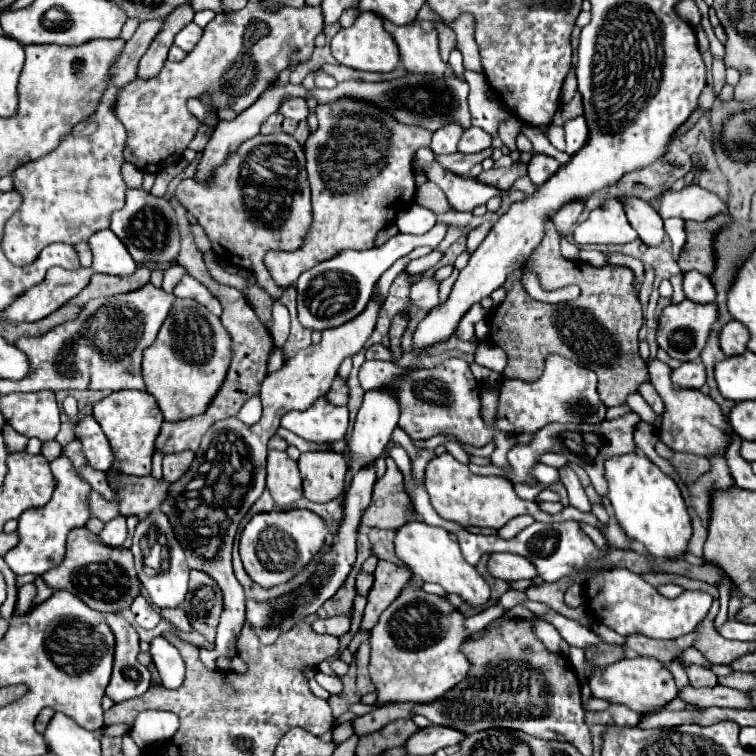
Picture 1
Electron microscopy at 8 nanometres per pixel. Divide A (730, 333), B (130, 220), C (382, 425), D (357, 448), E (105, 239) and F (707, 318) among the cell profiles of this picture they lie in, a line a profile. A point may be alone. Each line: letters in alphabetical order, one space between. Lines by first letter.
A
B
C D
E
F

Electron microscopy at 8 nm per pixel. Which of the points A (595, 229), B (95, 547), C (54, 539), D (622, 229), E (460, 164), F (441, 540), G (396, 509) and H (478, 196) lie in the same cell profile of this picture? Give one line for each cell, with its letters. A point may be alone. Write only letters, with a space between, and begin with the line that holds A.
A D
B
C
E
F
G
H

